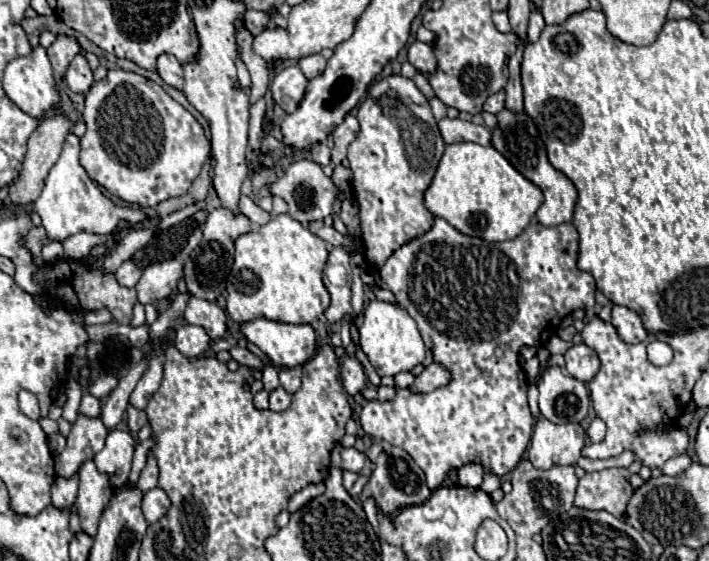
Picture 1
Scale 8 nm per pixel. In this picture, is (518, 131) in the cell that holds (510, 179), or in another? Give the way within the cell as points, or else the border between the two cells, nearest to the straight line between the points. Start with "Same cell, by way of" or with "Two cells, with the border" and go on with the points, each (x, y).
Two cells, with the border (491, 145), (524, 178), (530, 180), (532, 184), (535, 184), (542, 191), (544, 201), (540, 208), (538, 208), (534, 218)

